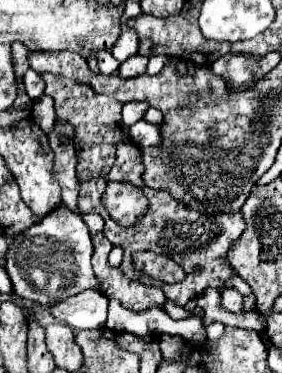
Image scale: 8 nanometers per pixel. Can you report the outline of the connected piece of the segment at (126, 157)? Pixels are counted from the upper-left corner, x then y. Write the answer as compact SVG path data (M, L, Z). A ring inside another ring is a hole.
M120 141L116 145L116 163L110 169L108 177L98 177L98 181L80 181L80 193L78 193L78 211L80 213L98 213L104 219L104 235L108 237L108 241L114 247L122 247L124 251L124 259L120 265L120 271L134 279L134 281L144 282L145 274L134 271L132 267L132 253L134 251L154 251L154 253L162 253L170 259L174 259L184 271L186 271L186 279L182 283L161 284L162 291L165 296L174 301L176 305L184 307L190 299L198 297L206 287L216 287L218 291L222 291L224 287L232 287L230 285L230 275L232 275L232 267L226 261L226 251L230 249L230 245L242 235L244 229L244 221L240 211L238 213L228 213L228 215L214 215L214 217L206 217L198 211L188 209L186 205L174 201L166 191L154 191L150 187L146 187L142 183L142 171L144 165L140 161L140 149L132 143L132 141ZM108 181L130 181L132 185L140 187L148 201L150 201L150 209L148 213L142 217L142 221L138 221L134 227L130 229L122 229L116 223L112 223L112 219L108 217L108 211L102 207L100 203L100 195L106 187ZM194 267L202 267L198 277L190 277L190 273L194 271Z

